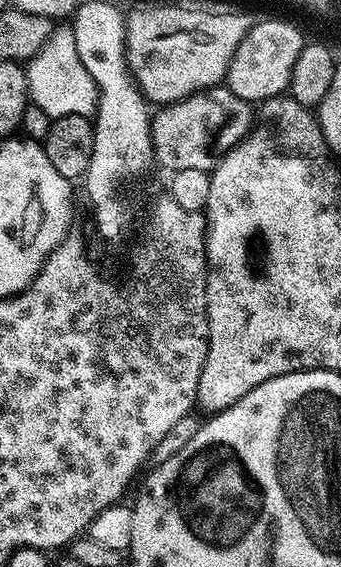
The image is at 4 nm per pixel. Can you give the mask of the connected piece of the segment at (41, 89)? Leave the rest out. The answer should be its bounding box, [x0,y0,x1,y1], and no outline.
[26,26,98,119]

